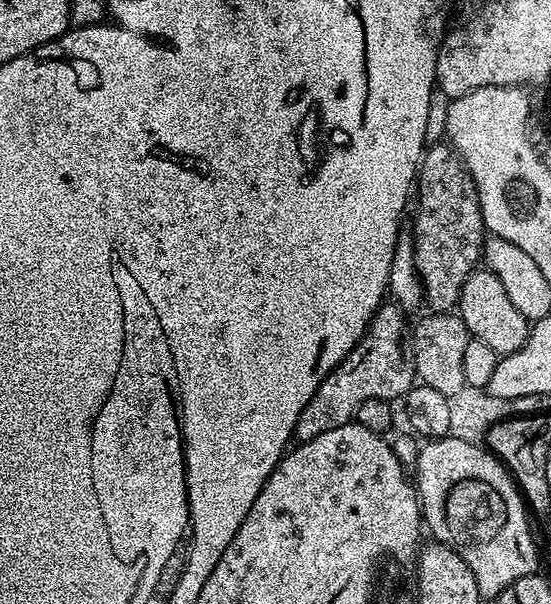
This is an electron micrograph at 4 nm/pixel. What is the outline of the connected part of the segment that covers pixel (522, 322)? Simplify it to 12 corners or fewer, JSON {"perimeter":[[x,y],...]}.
{"perimeter":[[489,268],[463,283],[455,309],[470,338],[519,351],[530,322]]}

